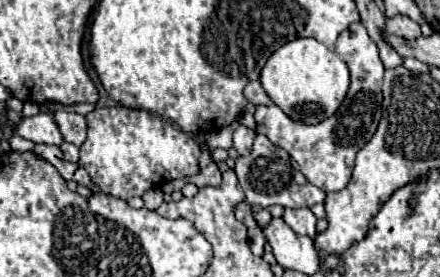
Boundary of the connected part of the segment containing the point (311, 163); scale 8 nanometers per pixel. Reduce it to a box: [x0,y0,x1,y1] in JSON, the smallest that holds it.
[255,23,383,191]

